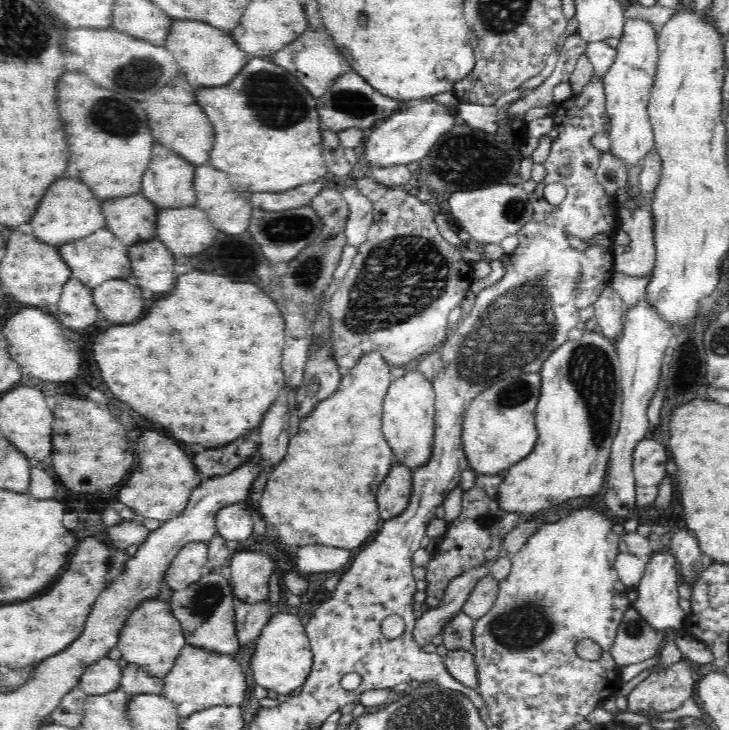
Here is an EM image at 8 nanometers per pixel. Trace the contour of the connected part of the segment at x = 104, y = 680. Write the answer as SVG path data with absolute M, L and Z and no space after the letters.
M102 657L84 669L79 676L77 687L87 695L110 692L119 686L121 670L117 660Z

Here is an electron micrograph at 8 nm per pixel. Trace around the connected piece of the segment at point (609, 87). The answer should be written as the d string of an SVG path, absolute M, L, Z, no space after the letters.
M644 17L624 19L623 31L618 37L618 46L615 49L614 60L611 62L612 66L602 77L603 99L611 122L609 150L626 163L628 172L639 164L639 160L655 144L646 105L653 78L656 76L656 36L655 27L648 19Z

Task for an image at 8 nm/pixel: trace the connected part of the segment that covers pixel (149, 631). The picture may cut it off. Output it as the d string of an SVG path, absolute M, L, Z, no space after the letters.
M146 598L129 612L119 630L117 642L118 650L122 652L121 658L160 678L171 669L186 644L181 624L172 614L170 605L159 598Z

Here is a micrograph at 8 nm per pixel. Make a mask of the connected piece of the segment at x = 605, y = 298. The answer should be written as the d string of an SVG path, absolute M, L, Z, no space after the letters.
M608 286L598 296L598 300L592 302L592 308L594 317L591 326L599 330L604 337L615 341L623 326L625 305L622 298Z

